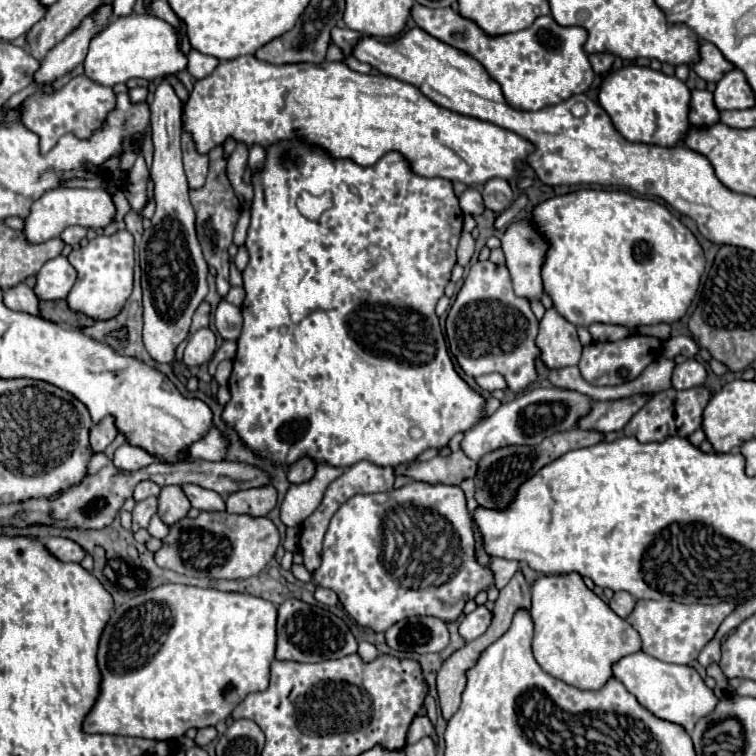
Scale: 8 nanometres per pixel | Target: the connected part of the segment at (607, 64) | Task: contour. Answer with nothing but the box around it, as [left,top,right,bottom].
[589,53,615,75]

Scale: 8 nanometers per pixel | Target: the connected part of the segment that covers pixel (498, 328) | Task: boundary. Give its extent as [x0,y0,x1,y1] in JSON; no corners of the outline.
[447,261,537,393]

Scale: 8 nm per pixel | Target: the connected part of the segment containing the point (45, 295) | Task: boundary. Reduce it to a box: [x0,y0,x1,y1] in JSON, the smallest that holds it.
[33,255,77,301]

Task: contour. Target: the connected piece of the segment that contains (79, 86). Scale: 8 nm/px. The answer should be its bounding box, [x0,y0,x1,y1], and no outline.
[21,75,115,153]

